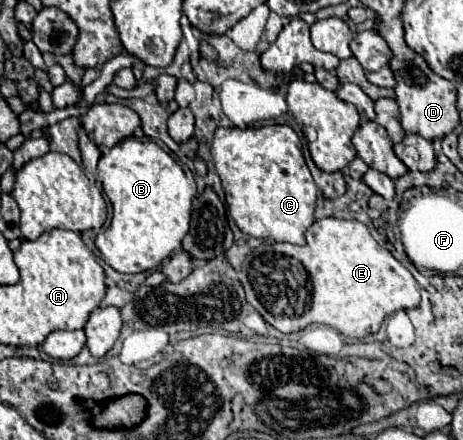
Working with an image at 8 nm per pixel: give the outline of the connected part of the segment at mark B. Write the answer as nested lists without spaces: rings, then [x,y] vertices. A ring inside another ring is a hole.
[[[124,138],[100,156],[96,180],[112,202],[112,214],[116,212],[114,208],[120,212],[112,216],[110,228],[96,236],[96,248],[108,266],[124,274],[148,272],[160,266],[166,256],[180,250],[180,242],[190,224],[196,182],[166,150],[152,140]]]

